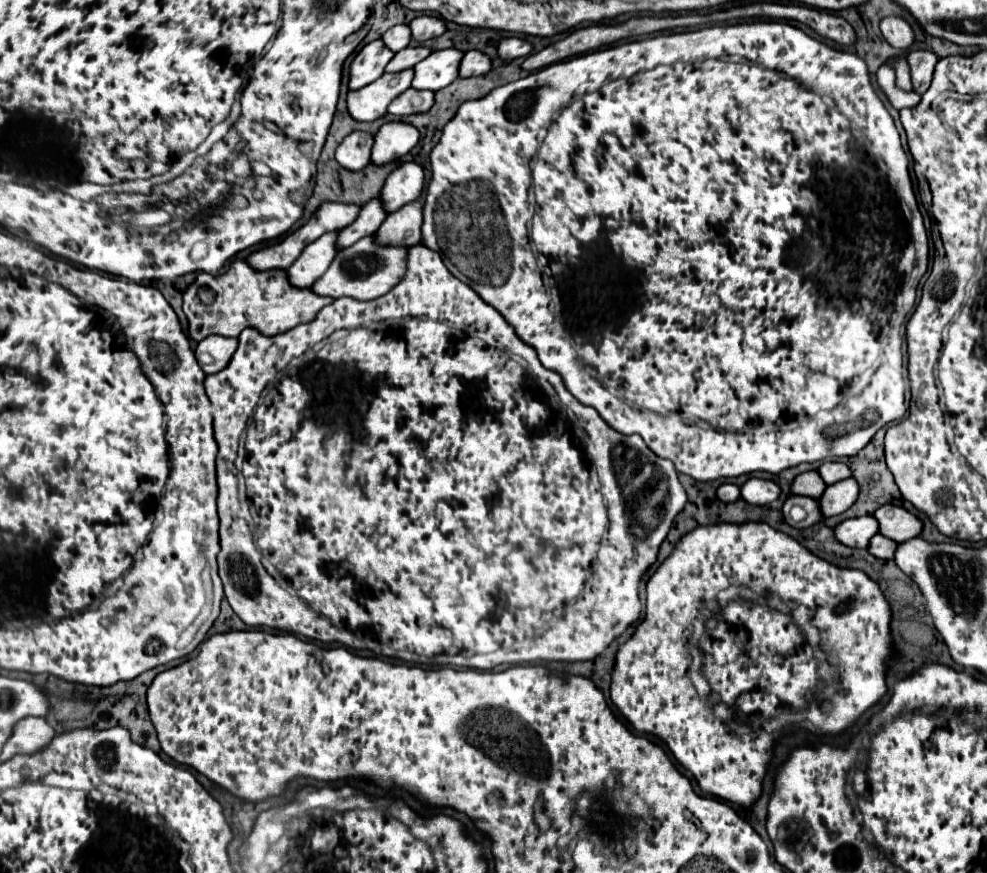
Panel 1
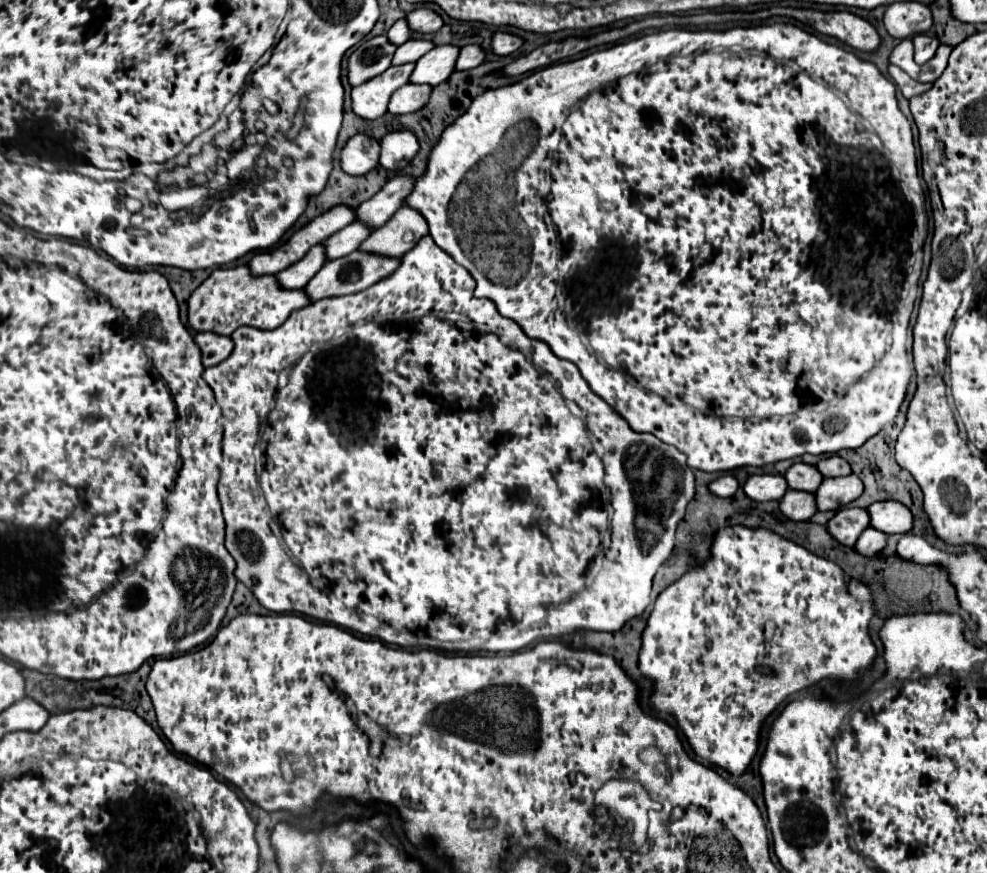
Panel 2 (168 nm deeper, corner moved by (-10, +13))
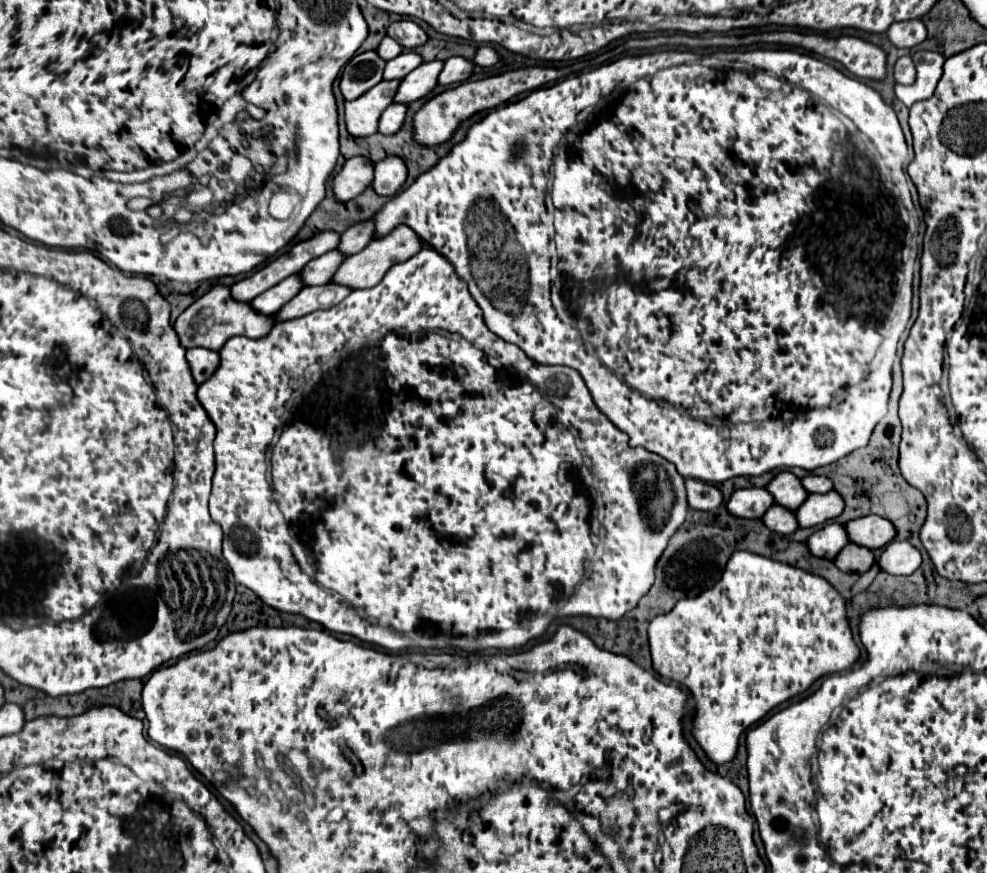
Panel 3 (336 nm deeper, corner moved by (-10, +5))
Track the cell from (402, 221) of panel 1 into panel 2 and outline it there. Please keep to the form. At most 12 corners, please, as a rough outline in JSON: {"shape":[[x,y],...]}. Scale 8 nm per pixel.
{"shape":[[400,207],[368,235],[364,253],[402,257],[428,225],[416,209]]}

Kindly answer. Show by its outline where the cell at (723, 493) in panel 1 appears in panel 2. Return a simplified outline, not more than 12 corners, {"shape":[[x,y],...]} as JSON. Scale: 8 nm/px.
{"shape":[[722,475],[708,485],[716,497],[732,497],[738,481]]}

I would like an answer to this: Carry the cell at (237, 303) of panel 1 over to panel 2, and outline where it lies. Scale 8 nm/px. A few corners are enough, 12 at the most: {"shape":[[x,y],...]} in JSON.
{"shape":[[248,267],[216,269],[188,299],[188,325],[232,335],[280,327],[306,307]]}

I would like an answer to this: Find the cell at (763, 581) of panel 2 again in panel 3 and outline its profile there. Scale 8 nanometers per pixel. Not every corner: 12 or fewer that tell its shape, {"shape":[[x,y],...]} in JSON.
{"shape":[[734,551],[648,627],[716,763],[860,659],[822,577]]}

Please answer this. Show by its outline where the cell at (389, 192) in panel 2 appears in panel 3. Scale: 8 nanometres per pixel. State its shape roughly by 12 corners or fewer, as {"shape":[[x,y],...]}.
{"shape":[[374,217],[342,233],[338,249],[362,251],[374,239]]}

